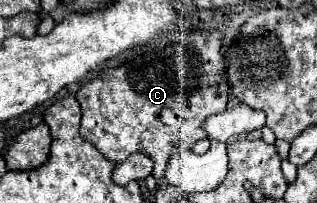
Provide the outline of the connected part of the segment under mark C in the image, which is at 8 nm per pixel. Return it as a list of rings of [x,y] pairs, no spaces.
[[[188,32],[188,38],[180,38],[180,42],[166,44],[162,48],[154,48],[144,52],[116,68],[102,70],[96,78],[86,82],[78,92],[76,100],[81,106],[82,120],[80,120],[80,136],[94,144],[102,156],[112,162],[124,162],[130,154],[142,152],[152,162],[152,176],[156,180],[164,178],[166,160],[174,148],[190,148],[194,142],[206,138],[202,130],[204,120],[210,114],[222,112],[228,106],[228,82],[226,82],[226,58],[222,54],[222,34],[202,34],[202,32]]]

